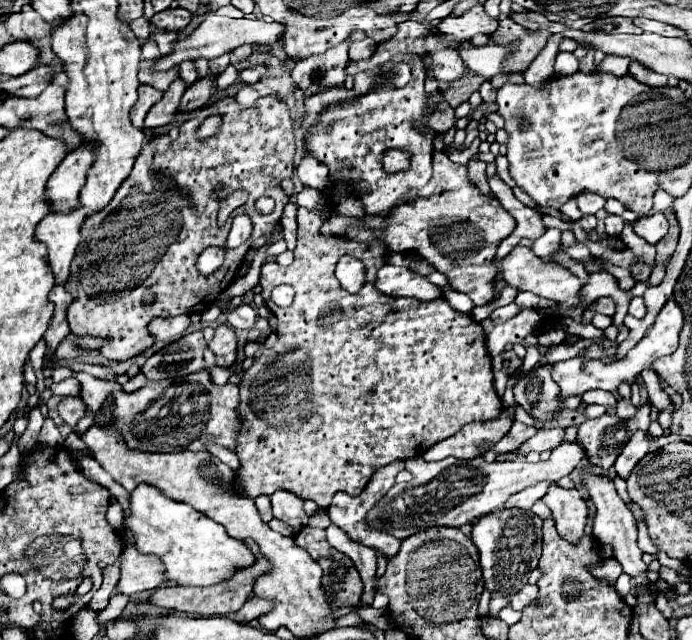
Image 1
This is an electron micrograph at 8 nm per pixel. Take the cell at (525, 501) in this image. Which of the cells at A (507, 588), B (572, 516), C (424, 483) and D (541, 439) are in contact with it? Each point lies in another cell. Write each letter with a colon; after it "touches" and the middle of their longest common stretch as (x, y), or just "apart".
A: touches (515, 508)
B: touches (545, 491)
C: touches (524, 488)
D: apart

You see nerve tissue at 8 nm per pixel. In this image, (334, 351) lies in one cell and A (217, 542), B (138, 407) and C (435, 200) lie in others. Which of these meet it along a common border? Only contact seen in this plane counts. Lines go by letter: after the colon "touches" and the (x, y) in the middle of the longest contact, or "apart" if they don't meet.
A: apart
B: touches (240, 417)
C: touches (370, 239)

